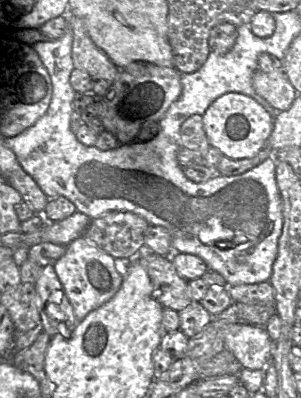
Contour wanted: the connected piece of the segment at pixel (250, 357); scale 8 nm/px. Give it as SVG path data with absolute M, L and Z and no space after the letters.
M229 324L224 328L224 342L242 369L264 369L271 361L273 341L264 327Z

